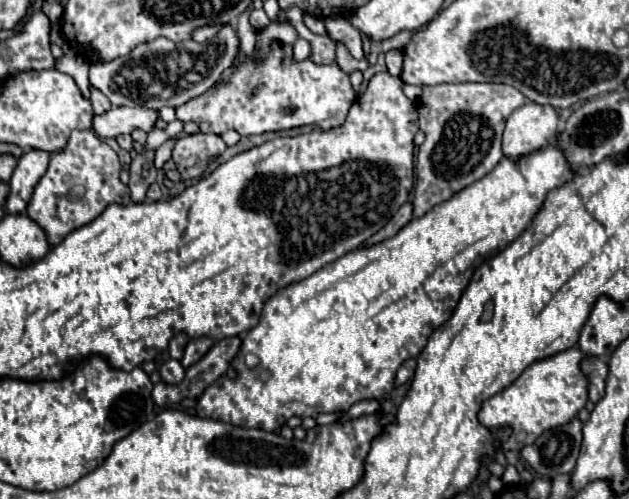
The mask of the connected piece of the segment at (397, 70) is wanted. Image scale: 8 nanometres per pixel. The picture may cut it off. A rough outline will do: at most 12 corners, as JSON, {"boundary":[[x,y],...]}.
{"boundary":[[393,49],[385,55],[391,75],[401,75],[403,55],[401,49]]}

